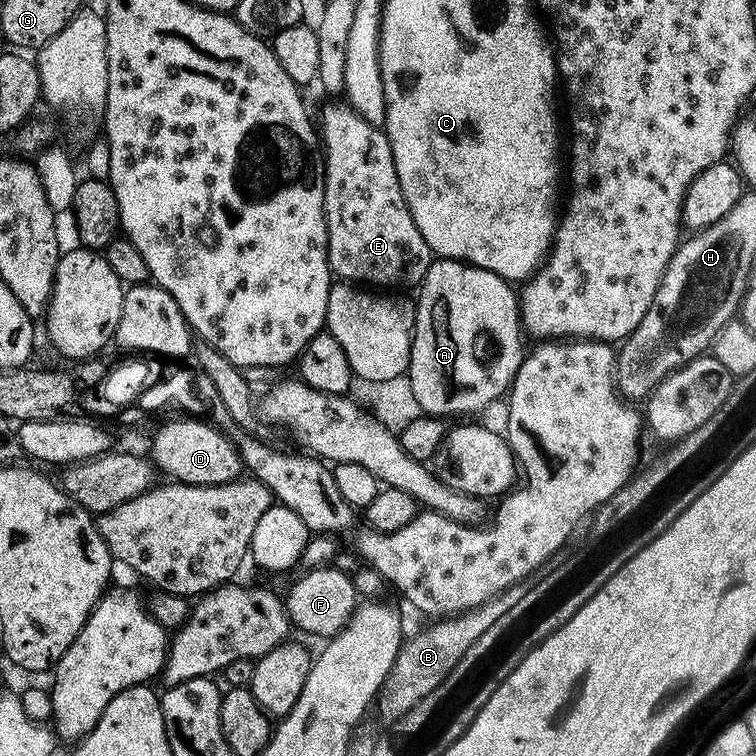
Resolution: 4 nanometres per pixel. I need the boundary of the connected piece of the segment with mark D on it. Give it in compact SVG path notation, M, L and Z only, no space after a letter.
M181 415L181 420L168 420L152 436L150 459L157 469L165 472L165 477L182 484L225 484L241 479L242 463L240 451L234 440L227 436L216 424L204 418Z

